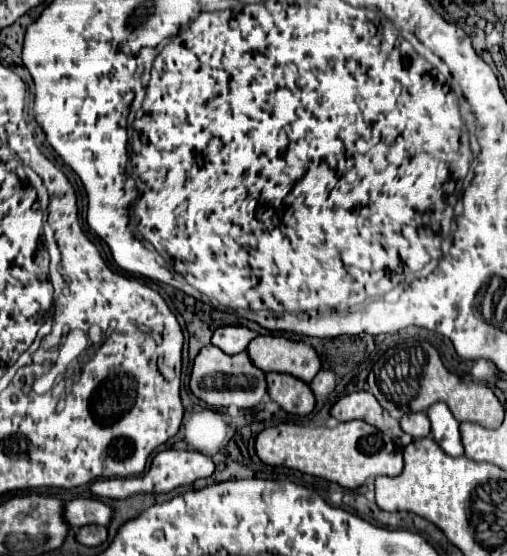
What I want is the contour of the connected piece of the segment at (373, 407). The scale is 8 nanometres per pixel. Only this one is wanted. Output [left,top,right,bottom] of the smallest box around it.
[330,392,412,448]

